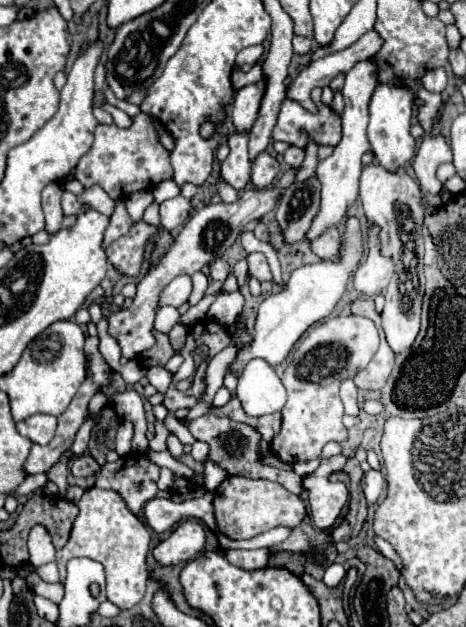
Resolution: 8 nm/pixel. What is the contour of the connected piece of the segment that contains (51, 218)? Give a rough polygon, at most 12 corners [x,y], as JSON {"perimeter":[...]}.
{"perimeter":[[60,184],[42,190],[44,230],[56,234],[62,226]]}

